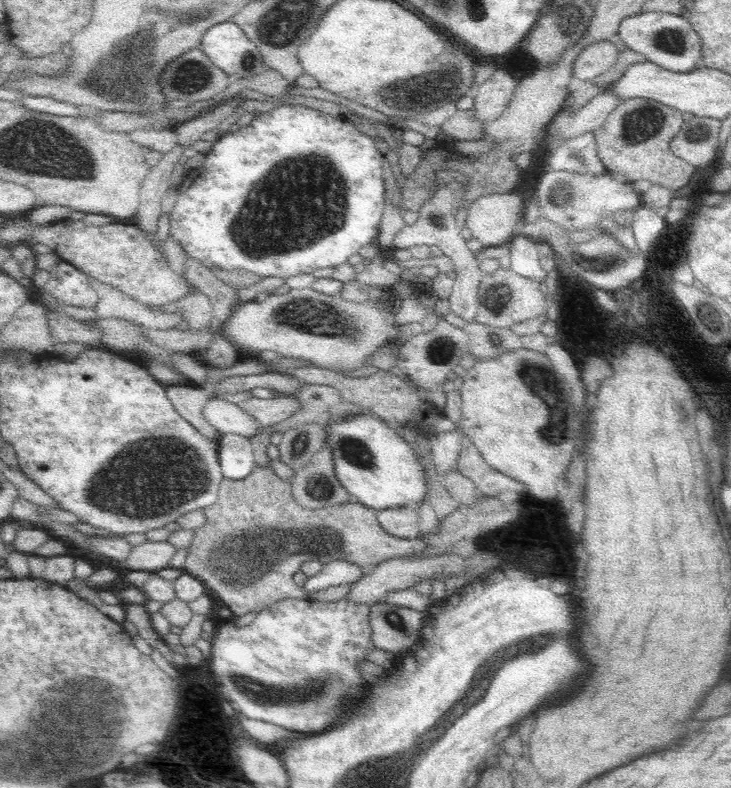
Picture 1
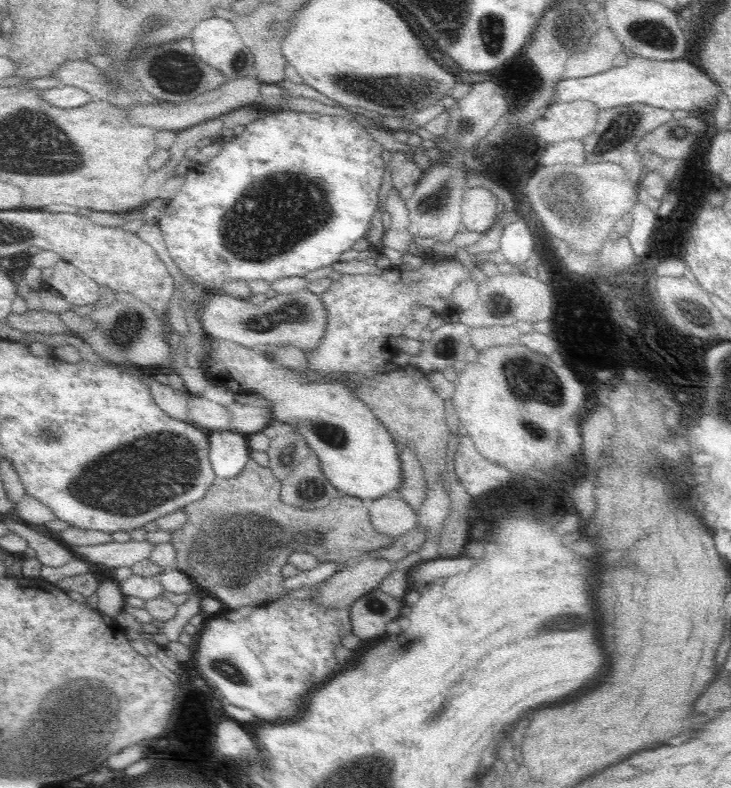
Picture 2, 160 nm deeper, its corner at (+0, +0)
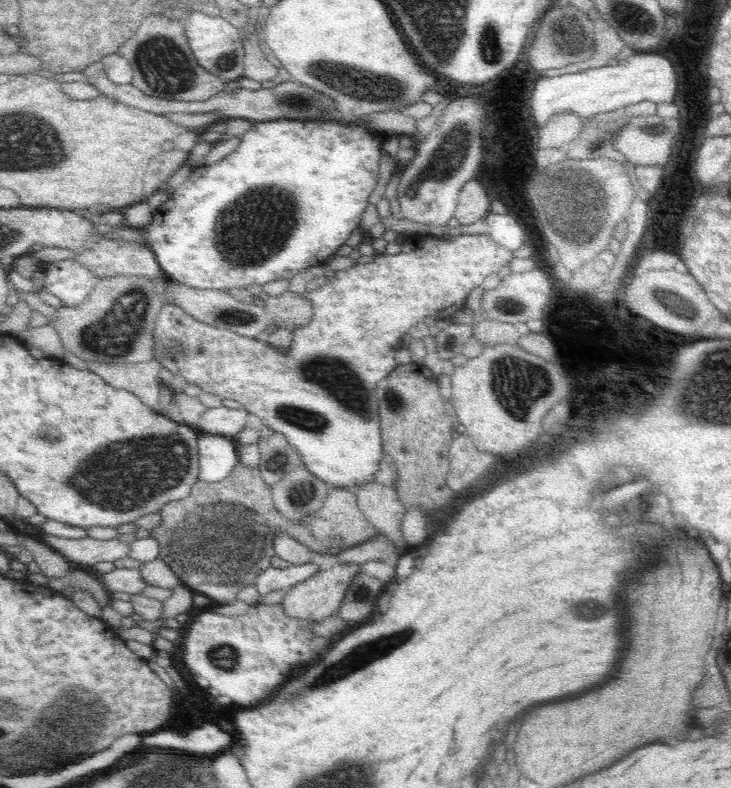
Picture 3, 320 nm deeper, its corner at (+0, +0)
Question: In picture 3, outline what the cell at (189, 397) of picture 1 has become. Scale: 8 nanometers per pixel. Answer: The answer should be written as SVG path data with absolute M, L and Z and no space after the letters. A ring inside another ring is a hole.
M152 359L148 362L128 364L100 364L87 362L87 368L100 375L108 385L116 389L124 389L138 397L144 405L156 413L160 413L160 363Z

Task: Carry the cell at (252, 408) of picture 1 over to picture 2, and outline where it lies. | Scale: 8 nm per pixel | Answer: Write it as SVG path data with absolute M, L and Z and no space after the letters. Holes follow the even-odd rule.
M231 403L226 407L230 413L230 431L234 431L245 436L261 431L265 426L270 425L272 419L269 412L260 411L260 405Z

